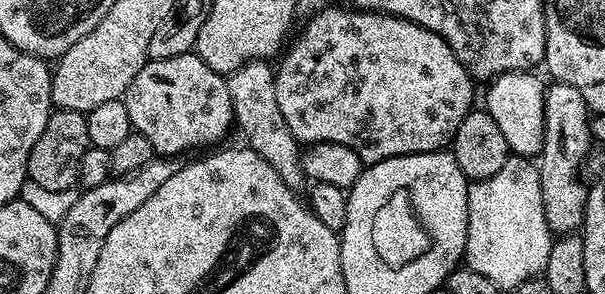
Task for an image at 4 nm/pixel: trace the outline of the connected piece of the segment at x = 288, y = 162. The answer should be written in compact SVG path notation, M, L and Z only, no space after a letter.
M249 61L228 74L229 94L233 104L233 116L236 128L246 137L248 148L253 149L275 171L287 187L294 191L306 188L307 178L301 166L302 146L291 135L291 127L287 127L287 119L283 119L283 111L279 111L279 102L275 100L274 70L269 61Z

